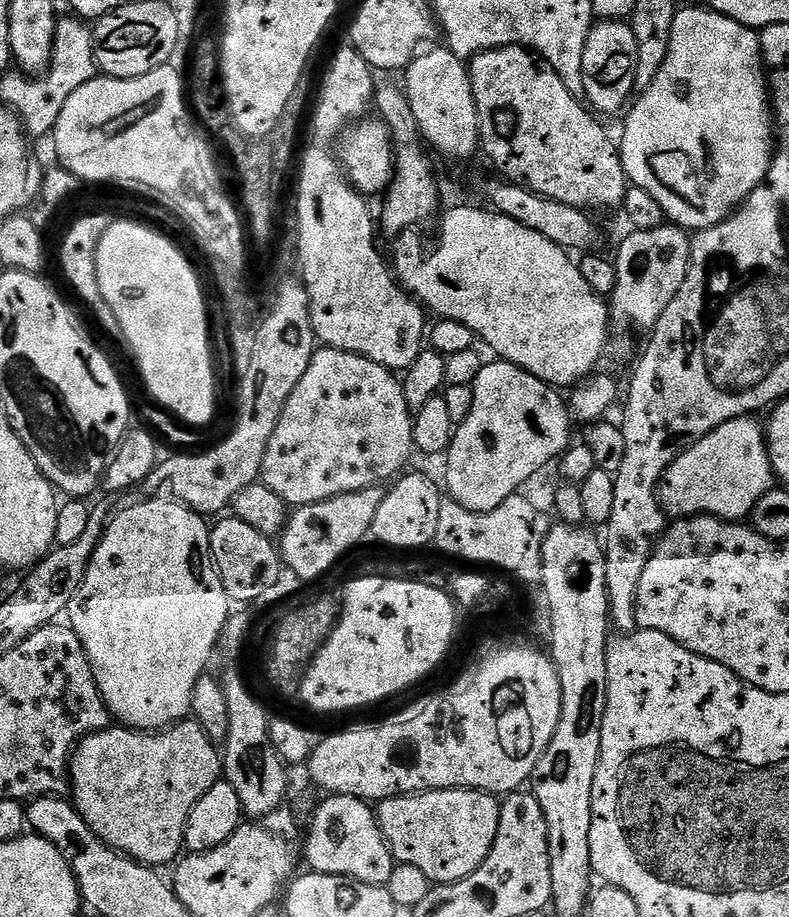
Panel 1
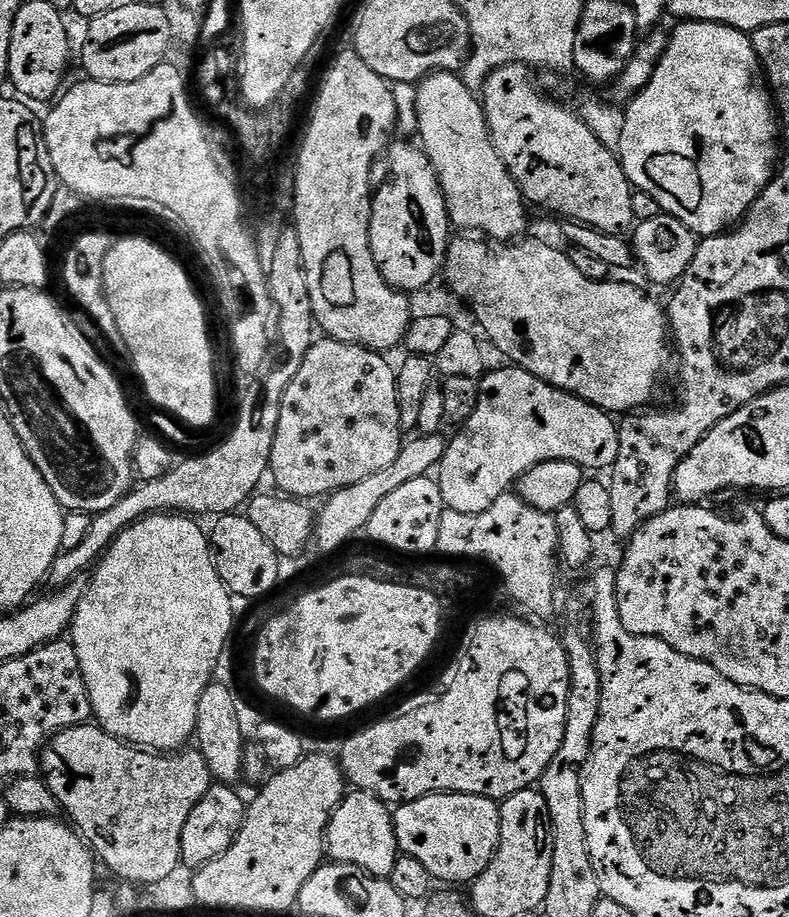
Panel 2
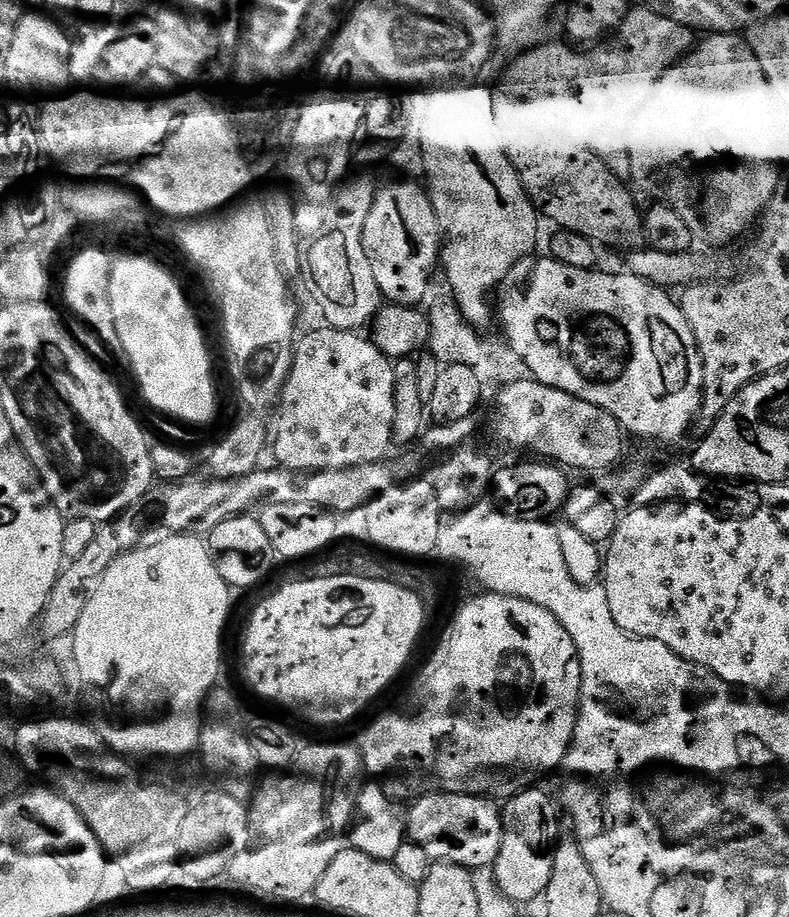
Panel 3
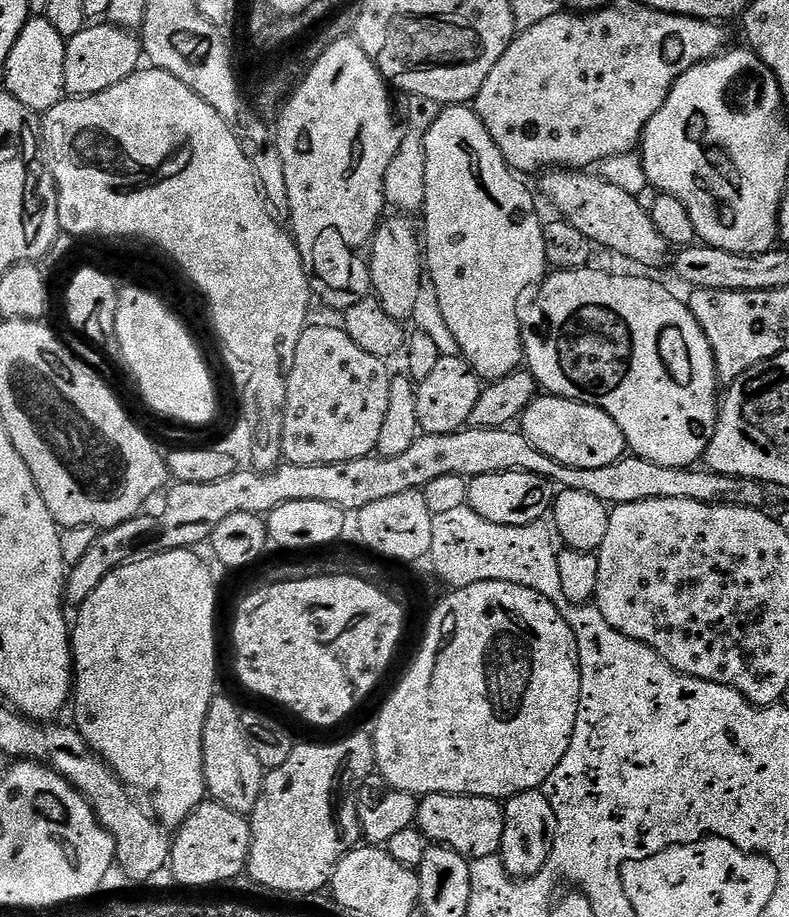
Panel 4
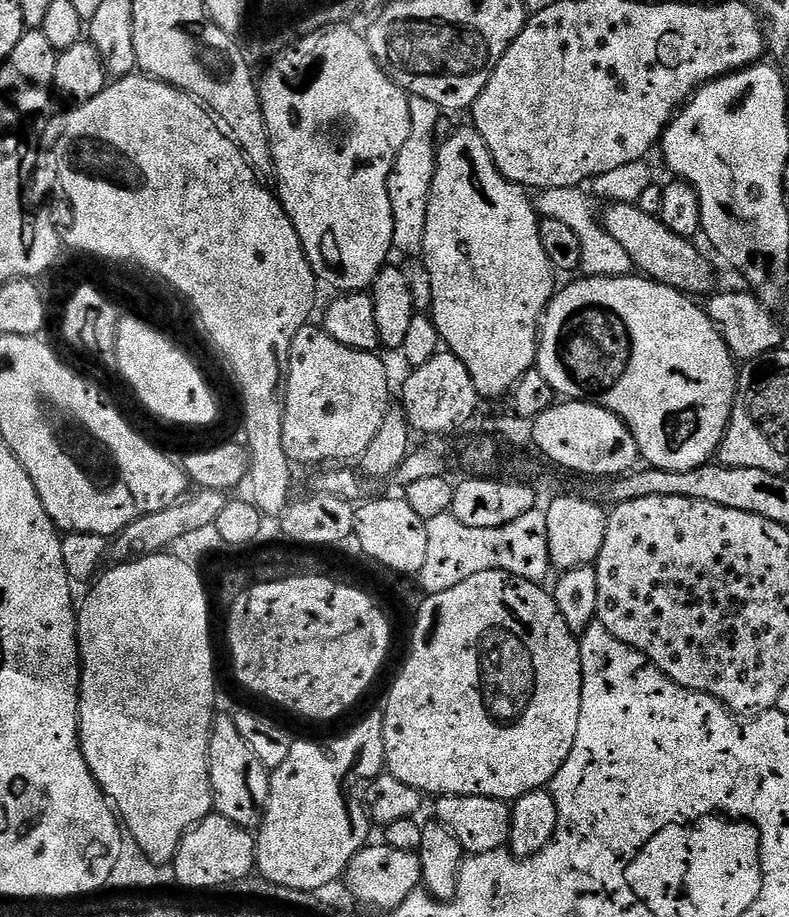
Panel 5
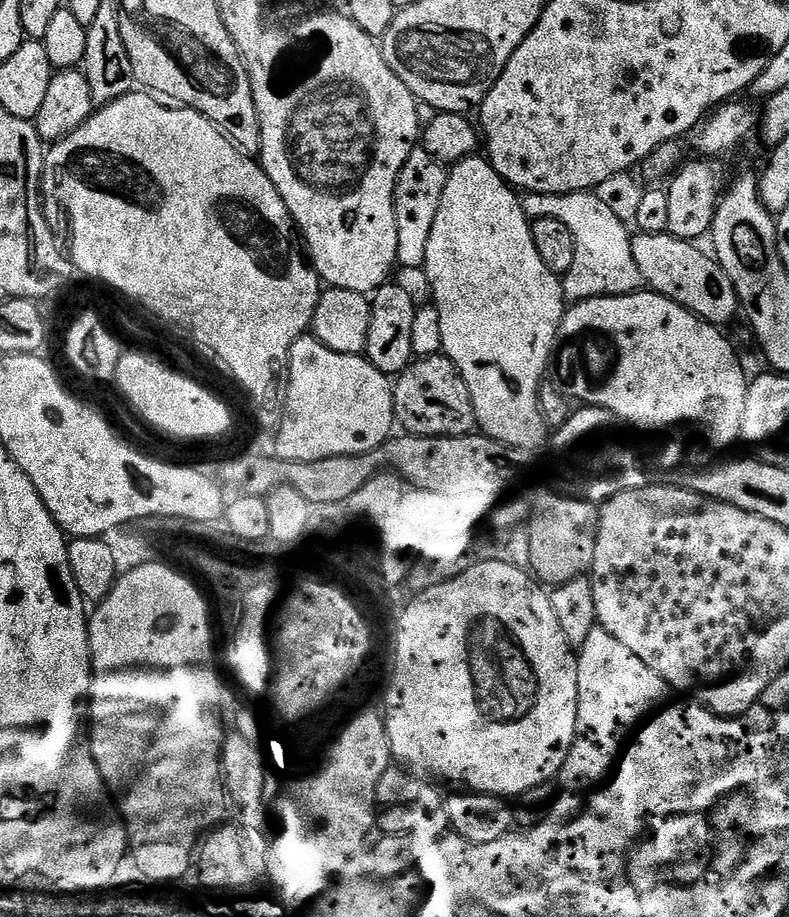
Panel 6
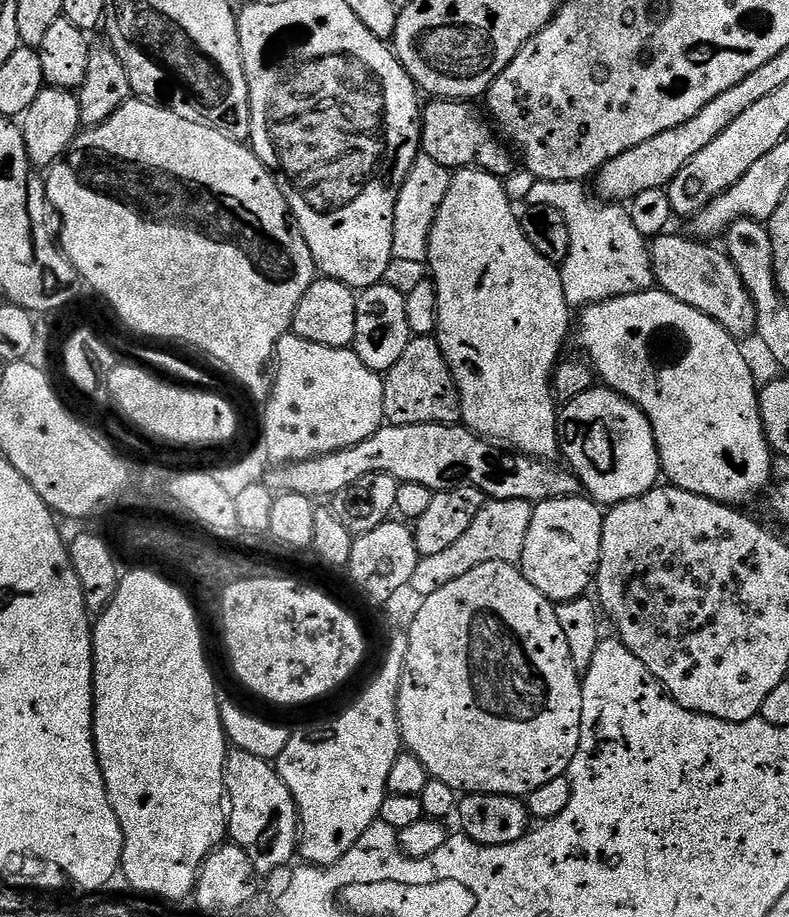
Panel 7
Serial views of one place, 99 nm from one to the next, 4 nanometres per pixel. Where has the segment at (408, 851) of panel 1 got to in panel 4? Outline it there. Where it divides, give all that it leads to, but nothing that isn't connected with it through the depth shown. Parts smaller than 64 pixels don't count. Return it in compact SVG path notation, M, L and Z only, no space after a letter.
M434 794L419 801L416 824L432 844L444 844L458 854L477 860L499 853L504 829L504 810L501 801L490 798Z

